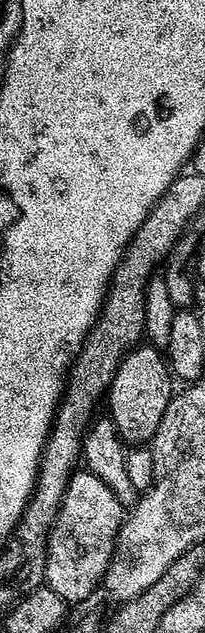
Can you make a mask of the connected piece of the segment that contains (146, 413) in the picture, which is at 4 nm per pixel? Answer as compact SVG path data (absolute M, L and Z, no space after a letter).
M140 343L129 349L128 354L120 361L112 385L106 394L106 409L116 425L124 443L151 442L162 415L174 392L174 378L168 368L165 354L151 343Z

